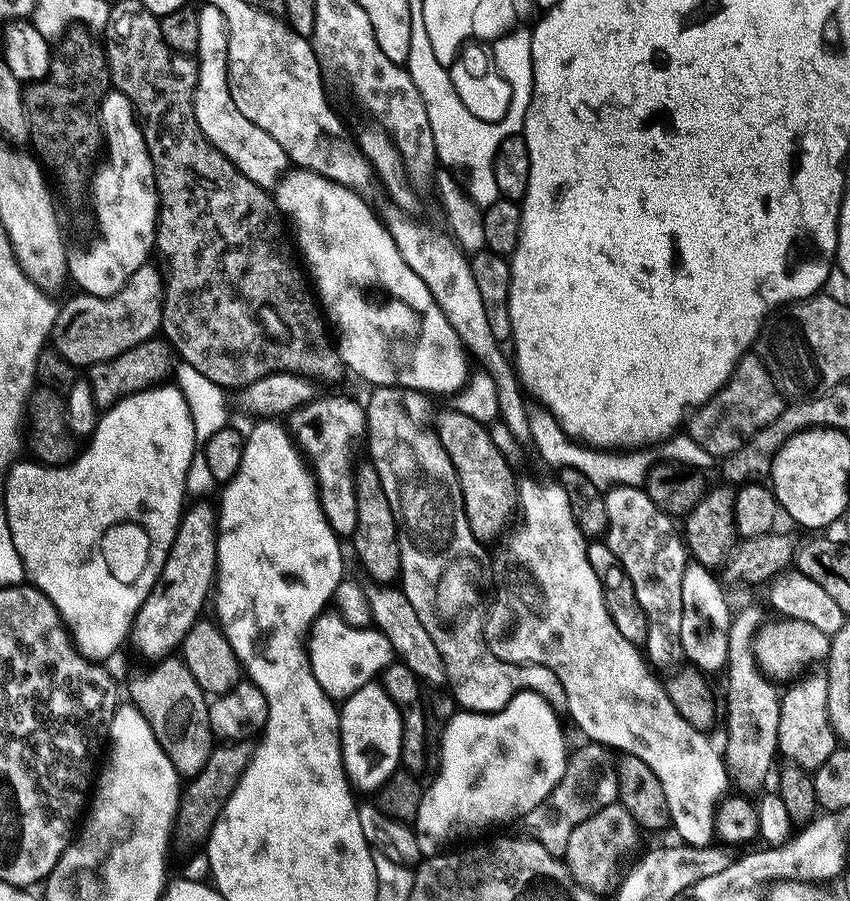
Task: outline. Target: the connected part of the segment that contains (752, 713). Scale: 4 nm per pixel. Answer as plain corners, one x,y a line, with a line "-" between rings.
753,606
735,613
729,626
729,648
726,661
728,670
728,737
722,743
724,766
728,769
728,778
736,784
741,793
759,793
768,780
768,771
772,768
772,759
778,756
778,714
780,713
780,696
777,685
757,667
753,653
753,637
761,625
759,607

